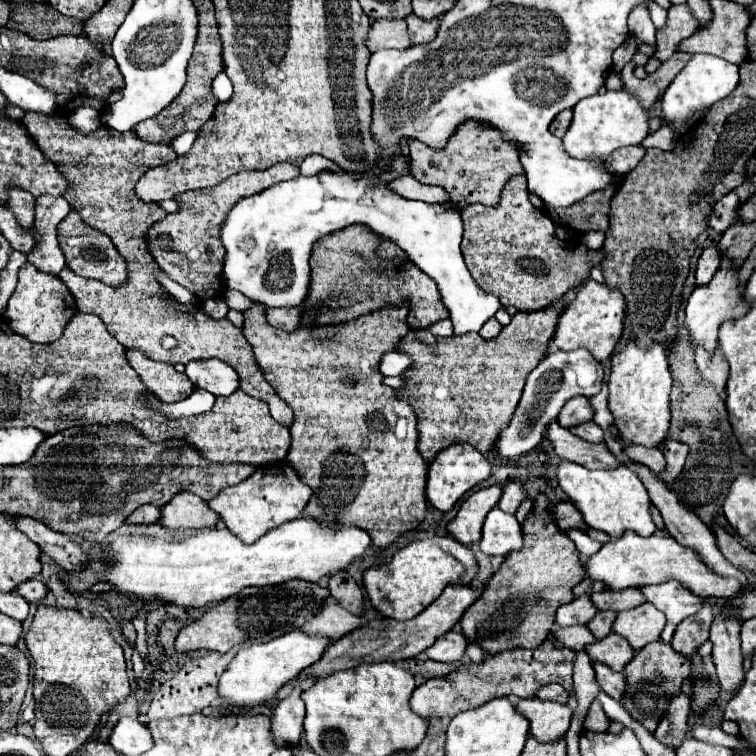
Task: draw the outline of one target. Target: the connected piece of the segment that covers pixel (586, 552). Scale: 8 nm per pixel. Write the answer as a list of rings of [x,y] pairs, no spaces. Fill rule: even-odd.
[[[568,530],[566,534],[568,534],[568,538],[576,544],[576,548],[580,550],[580,554],[586,556],[586,558],[590,558],[592,554],[596,554],[596,552],[602,548],[600,542],[592,540],[588,534],[582,534],[580,530]]]

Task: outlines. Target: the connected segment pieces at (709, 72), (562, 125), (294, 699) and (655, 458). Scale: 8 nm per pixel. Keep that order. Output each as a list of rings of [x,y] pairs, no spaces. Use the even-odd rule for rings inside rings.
[[[694,54],[694,58],[676,76],[672,86],[664,94],[664,114],[668,120],[674,122],[674,126],[670,126],[670,128],[674,132],[684,132],[686,118],[692,112],[716,104],[718,100],[726,98],[736,86],[738,86],[738,66],[736,64],[726,62],[724,58],[718,58],[712,54]]]
[[[564,110],[562,114],[558,114],[558,116],[552,120],[552,124],[550,124],[550,132],[552,132],[554,136],[562,138],[562,136],[566,134],[568,126],[570,126],[570,120],[572,120],[572,110]]]
[[[294,686],[292,694],[284,698],[272,714],[272,734],[278,746],[292,746],[300,742],[300,736],[304,732],[304,702],[300,694],[302,688]]]
[[[626,446],[624,452],[630,460],[648,466],[652,472],[660,474],[666,470],[666,460],[660,448],[646,448],[646,446]]]

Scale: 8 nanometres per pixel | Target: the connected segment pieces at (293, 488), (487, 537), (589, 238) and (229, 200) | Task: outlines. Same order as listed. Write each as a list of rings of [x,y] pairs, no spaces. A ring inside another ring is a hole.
[[[280,460],[258,466],[250,478],[222,490],[214,500],[208,502],[208,506],[224,520],[226,528],[230,528],[230,532],[234,532],[242,542],[254,544],[272,528],[296,520],[302,514],[304,506],[308,504],[310,496],[312,496],[310,488],[300,480],[296,470],[288,462]]]
[[[500,508],[490,510],[484,522],[480,550],[486,556],[508,556],[524,546],[522,540],[522,526],[518,524],[516,516],[502,512]]]
[[[588,232],[586,236],[582,236],[582,242],[592,250],[600,250],[604,242],[604,232]]]
[[[284,162],[284,164],[274,164],[272,168],[262,172],[250,172],[250,170],[238,172],[234,174],[234,178],[226,178],[212,188],[178,194],[174,200],[180,204],[180,210],[168,214],[162,222],[150,228],[148,244],[152,256],[174,282],[178,282],[188,292],[192,292],[200,302],[210,298],[222,300],[226,292],[226,282],[222,278],[224,246],[218,240],[218,234],[230,206],[234,206],[234,202],[240,202],[240,198],[246,198],[248,194],[258,194],[278,182],[298,178],[298,176],[300,176],[298,166]]]

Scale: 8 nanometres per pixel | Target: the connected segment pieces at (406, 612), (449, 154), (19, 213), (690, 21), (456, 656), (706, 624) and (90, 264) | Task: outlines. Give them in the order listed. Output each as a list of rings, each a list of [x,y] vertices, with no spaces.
[[[432,536],[398,550],[390,564],[370,568],[364,574],[364,588],[380,614],[396,620],[410,620],[430,606],[446,584],[470,584],[476,572],[478,562],[468,546],[458,544],[452,536]]]
[[[480,122],[462,124],[458,132],[448,140],[446,148],[440,152],[428,148],[418,140],[412,140],[408,146],[410,174],[414,174],[414,178],[422,184],[444,188],[450,194],[450,202],[460,208],[476,202],[486,206],[498,206],[500,192],[510,180],[510,176],[524,172],[518,160],[518,146],[514,142],[504,142],[498,130]]]
[[[10,190],[10,198],[8,198],[8,204],[6,204],[14,216],[18,218],[18,222],[32,230],[32,224],[34,224],[34,196],[24,192],[24,190]]]
[[[686,4],[670,6],[666,24],[660,30],[656,30],[656,54],[654,56],[664,62],[676,52],[676,46],[684,38],[690,38],[690,34],[694,34],[696,30],[698,30],[698,22]]]
[[[446,632],[444,636],[440,636],[428,650],[426,656],[438,662],[460,662],[460,658],[464,656],[466,650],[466,638],[462,632]]]
[[[704,600],[702,610],[698,610],[692,618],[686,618],[678,624],[670,646],[690,660],[696,654],[696,650],[708,640],[712,620],[714,620],[712,606],[708,600]]]
[[[70,210],[70,214],[58,224],[58,242],[66,256],[66,266],[84,278],[114,278],[114,280],[128,280],[126,262],[112,244],[112,240],[102,234],[100,230],[94,230],[92,226],[84,224],[82,216],[76,210]]]

